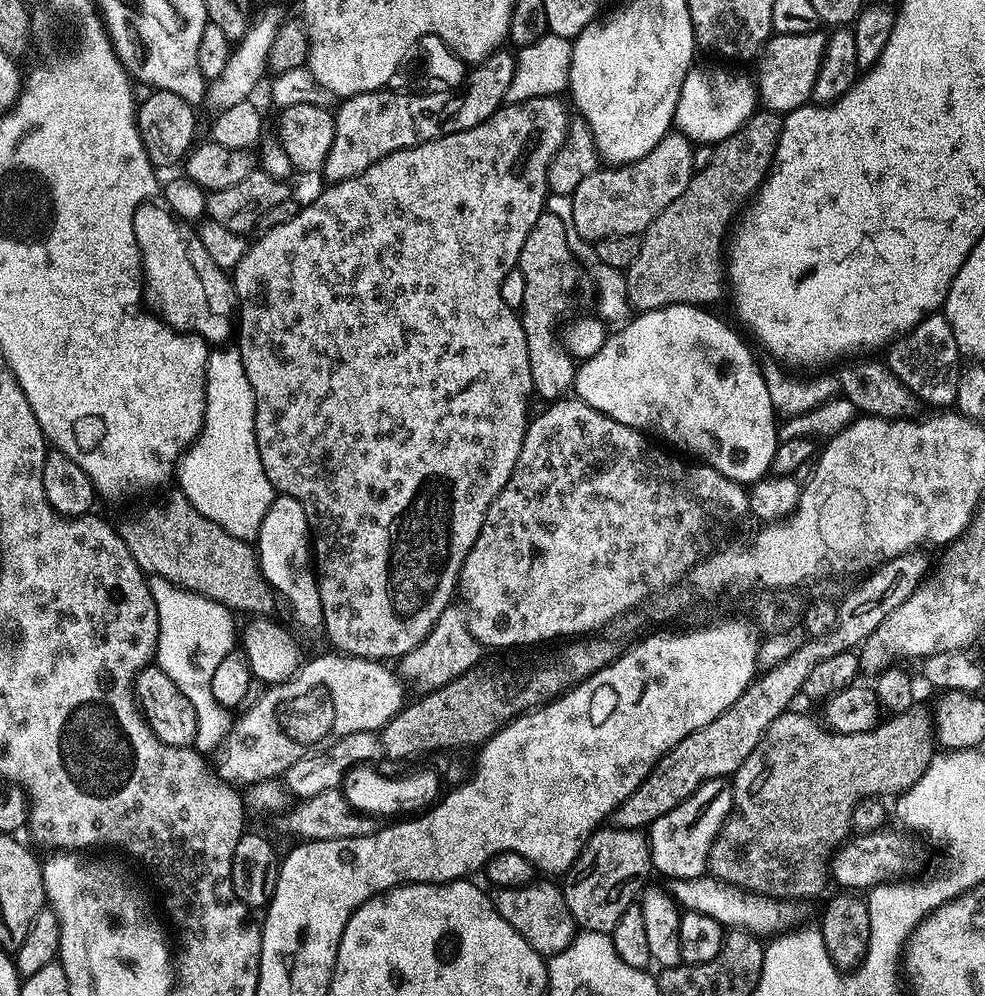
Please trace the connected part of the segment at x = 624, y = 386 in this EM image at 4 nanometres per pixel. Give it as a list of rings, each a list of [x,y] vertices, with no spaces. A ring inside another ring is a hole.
[[[671,304],[665,308],[655,308],[649,312],[633,315],[620,329],[622,329],[621,332],[613,331],[609,335],[600,352],[594,354],[589,360],[583,361],[577,367],[574,377],[574,392],[579,399],[584,400],[590,406],[594,406],[594,410],[636,429],[637,432],[651,434],[653,437],[661,436],[665,440],[663,443],[665,445],[673,444],[673,446],[668,446],[675,449],[677,453],[685,454],[684,452],[689,452],[692,455],[689,457],[708,464],[714,470],[721,472],[726,478],[735,480],[737,484],[751,486],[756,481],[763,480],[765,476],[769,475],[778,443],[778,435],[776,436],[778,416],[772,409],[770,393],[757,357],[752,357],[752,352],[744,345],[743,338],[730,325],[723,324],[707,307],[695,304]]]

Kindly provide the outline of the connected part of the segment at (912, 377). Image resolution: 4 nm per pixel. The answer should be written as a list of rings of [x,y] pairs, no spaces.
[[[943,314],[925,316],[911,332],[895,337],[887,348],[886,365],[917,401],[940,404],[936,406],[955,405],[962,371],[962,353],[954,342],[954,330],[950,330],[950,322]]]

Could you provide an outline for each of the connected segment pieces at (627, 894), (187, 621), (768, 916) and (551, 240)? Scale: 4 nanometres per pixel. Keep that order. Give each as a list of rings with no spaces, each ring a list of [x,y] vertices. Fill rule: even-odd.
[[[601,827],[592,833],[589,840],[583,841],[579,856],[567,869],[568,881],[562,884],[566,906],[583,931],[610,934],[618,918],[637,903],[645,887],[644,879],[652,871],[652,850],[643,831]]]
[[[205,597],[203,600],[192,600],[192,612],[188,612],[188,604],[172,604],[172,612],[168,612],[168,620],[164,620],[164,636],[158,634],[156,639],[155,663],[164,660],[161,671],[168,668],[168,672],[172,672],[176,680],[180,680],[178,690],[184,688],[182,694],[199,710],[199,727],[208,728],[209,734],[217,735],[216,737],[221,735],[222,728],[219,728],[219,724],[223,722],[226,712],[216,703],[208,687],[222,658],[233,651],[232,616],[233,613],[226,605]],[[200,616],[204,616],[204,620],[200,620]],[[192,664],[196,664],[196,668],[192,668]],[[184,668],[188,668],[188,672],[184,672]]]
[[[711,874],[685,880],[668,880],[666,891],[681,909],[708,915],[725,929],[745,928],[747,932],[765,934],[764,932],[772,931],[775,933],[780,928],[781,905],[777,901],[733,884],[725,884]]]
[[[545,212],[539,216],[534,228],[530,230],[519,254],[517,267],[526,281],[526,287],[523,306],[519,309],[518,315],[523,332],[527,336],[527,350],[533,354],[551,345],[550,332],[555,327],[556,319],[549,308],[559,299],[562,266],[566,264],[567,255],[572,251],[567,235],[569,236],[568,226],[558,216]]]

